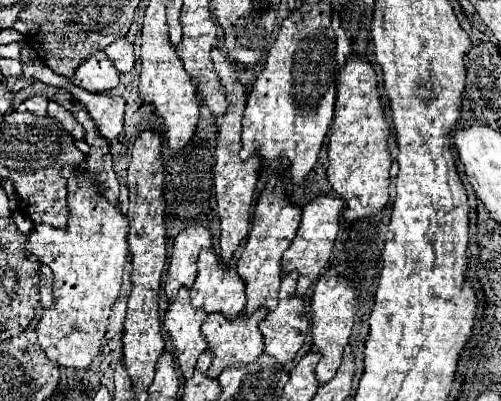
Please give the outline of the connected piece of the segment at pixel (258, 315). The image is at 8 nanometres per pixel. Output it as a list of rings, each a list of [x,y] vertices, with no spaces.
[[[257,309],[251,317],[237,317],[233,319],[233,323],[229,323],[223,315],[207,315],[205,323],[201,325],[201,331],[205,335],[207,341],[207,349],[213,353],[213,363],[207,371],[209,379],[217,379],[221,375],[223,369],[233,367],[233,365],[247,365],[253,363],[261,353],[263,353],[263,339],[261,339],[261,331],[259,331],[259,321],[263,319],[267,311],[265,309]]]

